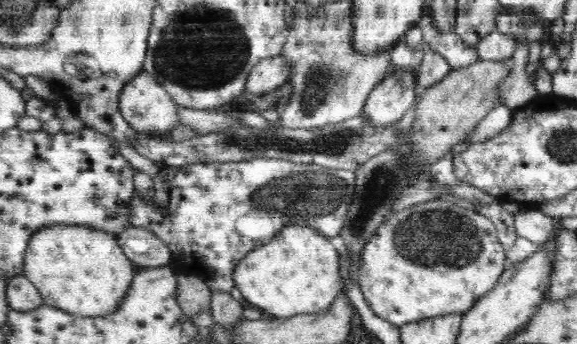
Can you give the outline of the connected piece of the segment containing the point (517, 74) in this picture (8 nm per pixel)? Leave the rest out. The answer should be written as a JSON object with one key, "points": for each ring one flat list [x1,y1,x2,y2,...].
{"points":[[519,43,512,59,512,72,500,84,500,104,514,110,525,107,529,102,535,101,540,95,527,77,529,45,527,43]]}

